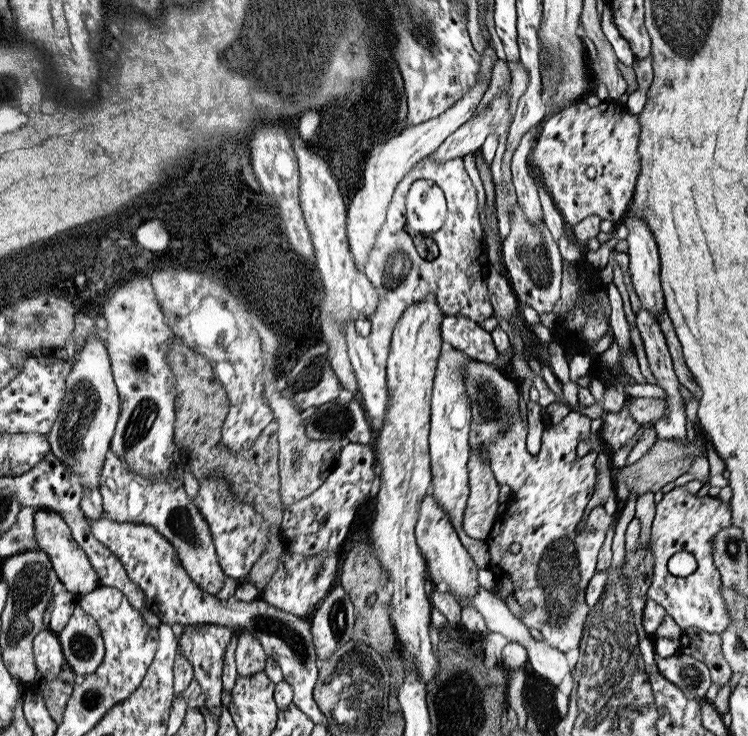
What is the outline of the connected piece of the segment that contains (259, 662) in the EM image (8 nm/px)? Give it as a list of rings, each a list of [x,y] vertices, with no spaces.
[[[237,634],[237,644],[235,644],[235,666],[239,676],[253,676],[265,670],[267,656],[261,648],[259,638],[253,634]]]

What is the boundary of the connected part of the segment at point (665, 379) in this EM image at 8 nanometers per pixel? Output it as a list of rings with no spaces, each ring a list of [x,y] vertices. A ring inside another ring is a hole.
[[[641,308],[641,310],[635,314],[635,324],[637,324],[639,334],[641,334],[641,340],[643,340],[643,344],[645,344],[645,354],[647,354],[649,370],[651,370],[651,374],[655,376],[657,386],[659,386],[659,388],[667,394],[667,396],[665,396],[665,404],[667,404],[667,408],[663,410],[661,420],[659,420],[659,422],[655,422],[653,430],[657,432],[657,436],[659,436],[659,438],[685,438],[685,436],[687,436],[687,424],[689,424],[689,422],[687,422],[685,400],[683,400],[683,396],[679,394],[681,384],[679,384],[679,380],[677,380],[677,376],[675,376],[675,372],[673,372],[671,352],[669,352],[669,348],[667,348],[665,334],[661,332],[659,318],[657,318],[653,312],[649,312],[649,310]]]

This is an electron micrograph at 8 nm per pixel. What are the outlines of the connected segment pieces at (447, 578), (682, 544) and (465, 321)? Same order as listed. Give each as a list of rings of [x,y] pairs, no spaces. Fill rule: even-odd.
[[[429,492],[421,500],[419,518],[417,518],[417,524],[415,524],[415,542],[417,542],[421,554],[427,560],[427,566],[429,566],[429,572],[431,572],[431,578],[433,578],[433,590],[453,594],[457,602],[463,596],[475,596],[477,594],[477,588],[479,588],[477,570],[479,570],[479,566],[475,564],[473,556],[459,542],[449,514],[435,500],[433,492]]]
[[[683,486],[667,488],[657,502],[657,512],[651,522],[651,554],[653,554],[653,580],[647,590],[647,598],[659,602],[675,624],[685,628],[699,628],[709,634],[723,634],[731,626],[725,598],[721,596],[723,578],[719,568],[713,566],[711,546],[713,536],[731,526],[731,506],[721,502],[715,492],[689,494]],[[691,552],[697,560],[697,570],[691,576],[673,576],[667,570],[667,562],[673,554]]]
[[[449,316],[443,320],[443,342],[453,344],[461,352],[473,356],[477,362],[493,364],[499,358],[499,350],[493,344],[489,332],[485,332],[479,322],[467,316]]]

